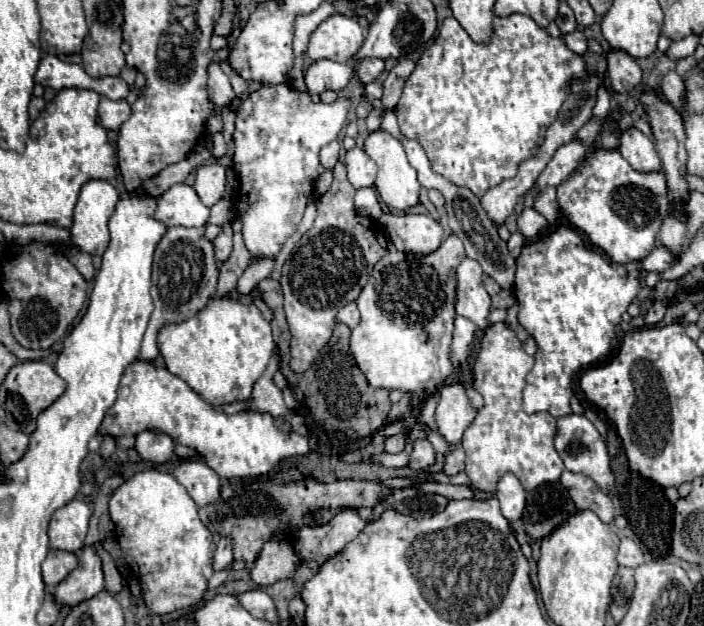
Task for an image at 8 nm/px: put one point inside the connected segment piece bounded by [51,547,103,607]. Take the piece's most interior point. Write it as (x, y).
(87, 580)

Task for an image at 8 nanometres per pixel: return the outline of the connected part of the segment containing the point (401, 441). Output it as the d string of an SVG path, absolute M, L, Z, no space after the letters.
M393 435L385 439L385 453L401 453L405 449L405 435Z

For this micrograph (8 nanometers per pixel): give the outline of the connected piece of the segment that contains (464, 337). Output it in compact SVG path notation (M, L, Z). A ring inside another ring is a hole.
M465 317L455 319L455 333L453 333L453 365L455 367L459 367L467 359L467 349L469 349L469 343L473 341L475 331L477 327L473 321Z

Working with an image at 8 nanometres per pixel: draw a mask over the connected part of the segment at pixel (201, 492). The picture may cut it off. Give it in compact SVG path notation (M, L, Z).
M185 461L173 471L173 477L189 491L199 507L219 499L221 477L205 461Z

